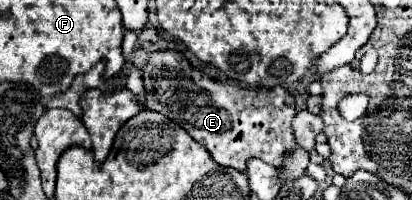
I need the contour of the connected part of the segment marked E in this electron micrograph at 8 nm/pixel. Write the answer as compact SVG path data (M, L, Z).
M150 52L146 58L146 66L142 70L142 80L144 80L144 108L148 110L156 110L160 114L164 114L166 118L174 120L178 126L182 126L196 142L200 142L210 156L220 164L220 166L230 166L236 168L240 172L246 170L246 160L256 156L262 158L264 162L272 164L272 166L282 166L282 156L284 152L290 152L294 148L294 134L290 128L290 122L296 114L294 108L294 96L282 88L282 86L274 86L270 90L260 90L260 88L240 88L240 86L232 86L232 84L224 84L224 82L216 82L210 78L200 78L194 80L190 76L186 76L186 72L178 72L168 68L168 62L162 62L162 52Z

